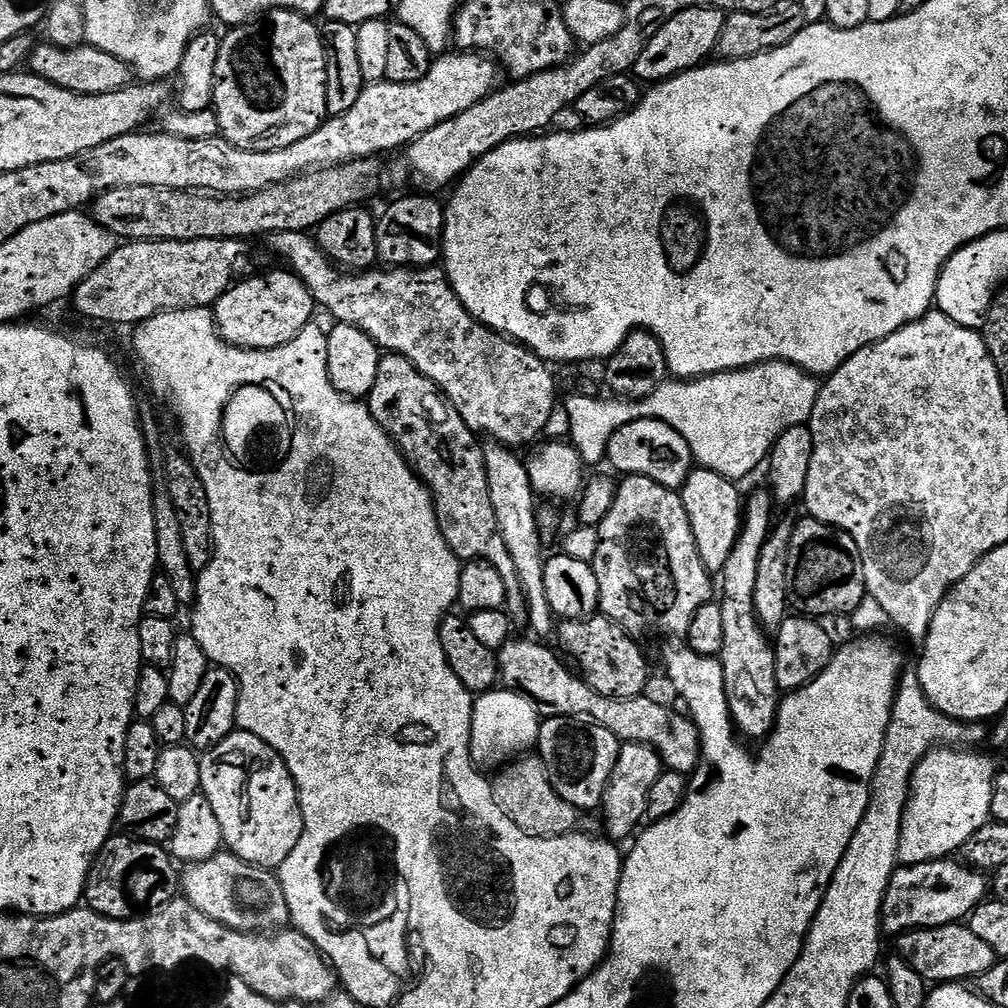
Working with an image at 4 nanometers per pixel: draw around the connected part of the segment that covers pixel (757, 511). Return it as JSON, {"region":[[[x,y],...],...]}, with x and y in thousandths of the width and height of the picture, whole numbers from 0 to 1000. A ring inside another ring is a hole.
{"region":[[[765,487],[750,488],[736,500],[734,527],[730,530],[730,541],[716,568],[718,588],[713,588],[716,601],[718,632],[720,637],[713,649],[718,670],[718,684],[722,707],[735,731],[743,730],[751,736],[757,735],[770,718],[770,706],[774,703],[776,688],[772,673],[768,669],[769,642],[764,638],[754,614],[748,605],[748,576],[752,573],[752,550],[760,542],[768,519],[768,497]]]}

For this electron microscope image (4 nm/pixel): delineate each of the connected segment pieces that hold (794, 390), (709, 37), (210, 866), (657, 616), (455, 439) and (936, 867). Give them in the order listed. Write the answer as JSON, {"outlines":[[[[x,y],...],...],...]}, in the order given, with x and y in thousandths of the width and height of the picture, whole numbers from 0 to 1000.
{"outlines":[[[[765,357],[759,361],[749,361],[743,365],[733,365],[732,367],[724,367],[723,369],[713,369],[712,371],[704,371],[703,373],[691,373],[688,377],[676,377],[674,375],[665,375],[655,381],[649,390],[643,392],[637,397],[621,397],[618,395],[594,395],[587,396],[585,394],[577,394],[574,391],[568,391],[563,398],[559,398],[558,403],[562,407],[562,411],[565,411],[565,427],[563,433],[571,449],[574,450],[575,455],[579,457],[580,461],[587,462],[587,460],[599,460],[601,456],[601,449],[603,447],[603,439],[605,435],[613,427],[617,427],[617,423],[621,423],[625,419],[635,417],[653,417],[659,418],[663,423],[668,423],[669,427],[673,427],[673,431],[677,431],[677,435],[681,435],[681,442],[685,442],[687,447],[688,457],[693,463],[703,464],[712,470],[716,470],[721,476],[729,476],[731,478],[737,477],[737,472],[742,472],[750,463],[757,461],[762,455],[762,449],[772,438],[772,435],[780,427],[784,427],[793,421],[801,421],[806,416],[806,408],[808,407],[808,399],[813,390],[814,378],[809,373],[805,373],[803,369],[797,369],[792,363],[781,361],[778,357]]],[[[686,8],[677,10],[677,14],[669,14],[667,20],[655,25],[653,34],[645,38],[641,50],[633,54],[629,68],[630,78],[635,81],[654,81],[664,79],[675,71],[683,71],[686,67],[695,66],[709,53],[710,43],[716,34],[718,17],[719,13],[711,8]]],[[[225,843],[182,862],[181,889],[209,913],[237,925],[269,927],[285,922],[288,917],[284,887],[280,887],[277,868],[231,849]]],[[[619,472],[611,485],[609,502],[605,502],[605,510],[601,510],[593,525],[595,537],[586,562],[595,582],[594,606],[632,633],[639,633],[642,627],[682,632],[692,601],[707,594],[707,572],[696,562],[696,554],[692,554],[692,542],[688,542],[685,514],[681,514],[674,487],[649,478],[649,474]]],[[[392,351],[378,352],[375,363],[375,375],[371,379],[371,387],[363,394],[363,400],[367,411],[385,428],[386,433],[397,444],[397,448],[404,454],[407,463],[413,467],[413,471],[425,481],[429,489],[429,497],[433,503],[435,522],[452,553],[457,558],[465,556],[481,556],[498,569],[502,577],[502,606],[508,614],[509,620],[520,621],[524,617],[524,602],[518,581],[514,579],[514,565],[510,565],[510,554],[506,554],[506,546],[502,546],[502,538],[494,530],[492,523],[492,511],[490,510],[490,498],[486,498],[486,482],[482,474],[482,458],[480,446],[473,430],[468,428],[462,419],[450,407],[447,401],[440,396],[436,385],[427,375],[423,375],[418,369],[413,368],[411,362],[403,355]]],[[[948,851],[898,857],[890,860],[883,871],[883,879],[879,879],[873,904],[873,924],[878,930],[892,931],[895,926],[906,925],[908,921],[930,921],[955,914],[976,896],[981,885],[982,877],[977,866],[961,861]]]]}

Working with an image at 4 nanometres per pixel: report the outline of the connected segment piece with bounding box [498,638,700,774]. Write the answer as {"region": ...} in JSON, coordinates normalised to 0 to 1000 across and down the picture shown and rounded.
{"region":[[[509,633],[494,648],[496,675],[503,686],[524,691],[537,711],[568,710],[571,714],[585,714],[593,720],[601,720],[601,724],[618,737],[645,740],[664,766],[685,768],[690,763],[694,755],[694,725],[687,713],[669,708],[662,697],[654,698],[643,688],[629,692],[601,692],[601,688],[593,688],[593,685],[569,669],[566,662],[563,664],[540,640],[543,638],[528,635]]]}

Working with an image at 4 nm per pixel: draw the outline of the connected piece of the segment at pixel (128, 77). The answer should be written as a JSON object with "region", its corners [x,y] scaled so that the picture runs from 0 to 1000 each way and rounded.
{"region":[[[51,42],[37,43],[28,57],[26,63],[33,75],[41,75],[44,79],[56,83],[77,93],[96,95],[126,87],[132,82],[133,71],[121,58],[113,58],[113,54],[105,54],[105,50],[92,48],[84,42],[75,48],[60,48]]]}

